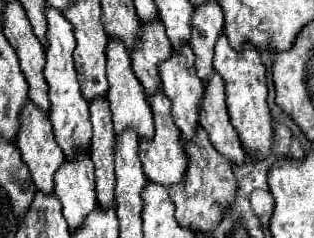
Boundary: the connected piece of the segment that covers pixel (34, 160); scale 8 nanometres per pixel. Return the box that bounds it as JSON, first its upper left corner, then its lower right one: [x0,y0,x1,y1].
[18,102,66,196]

